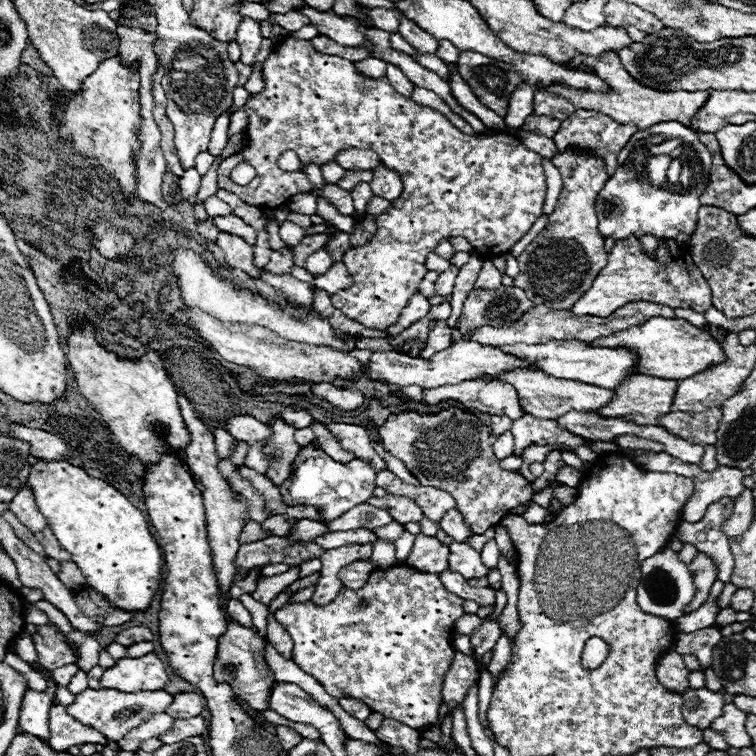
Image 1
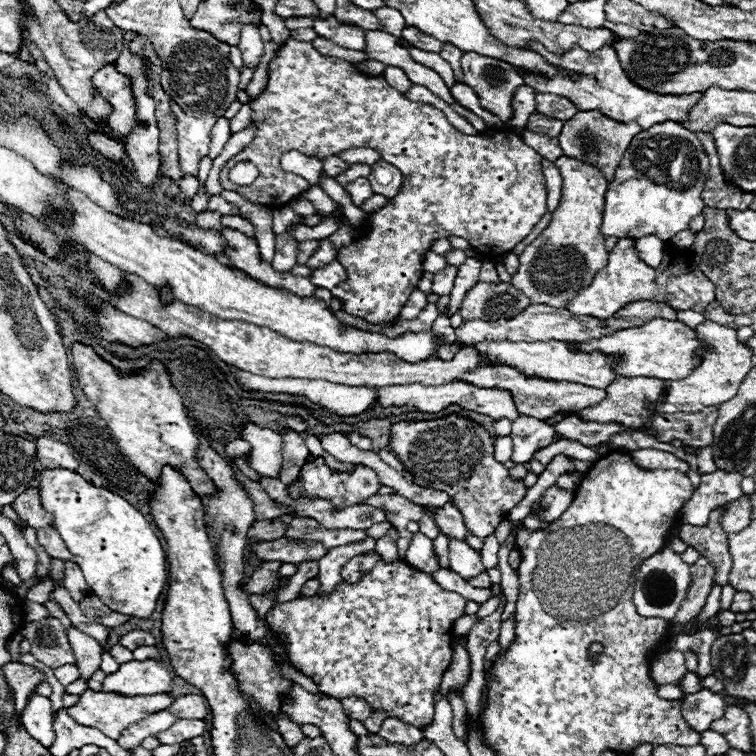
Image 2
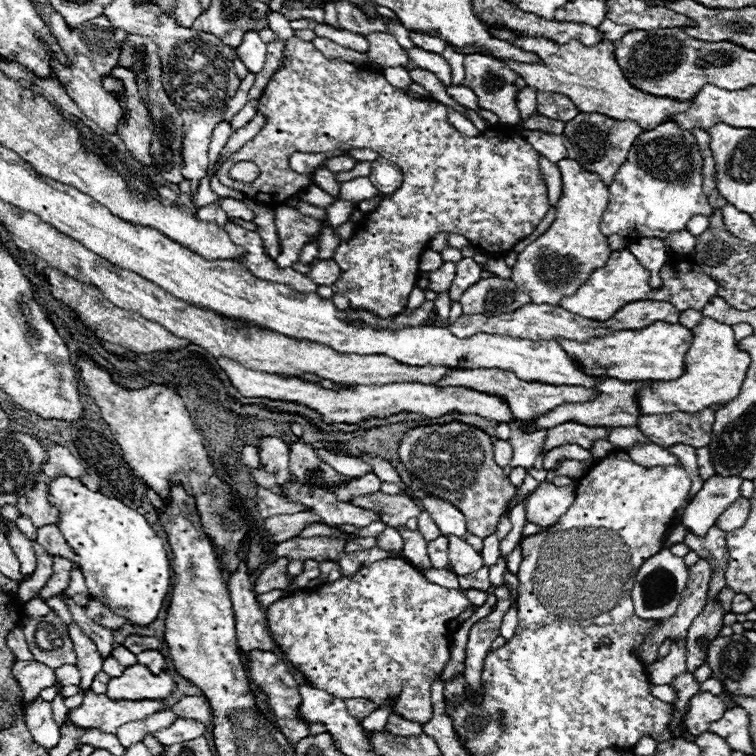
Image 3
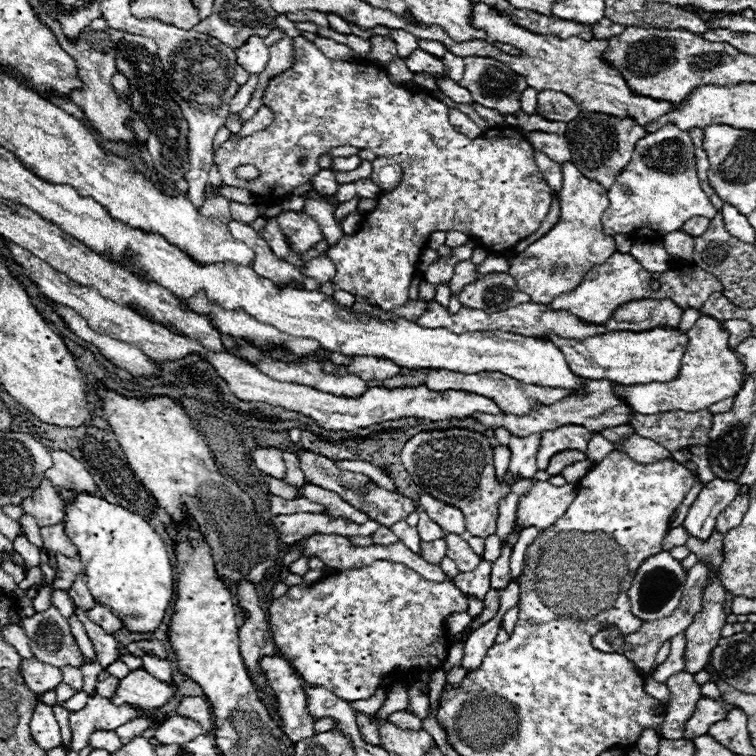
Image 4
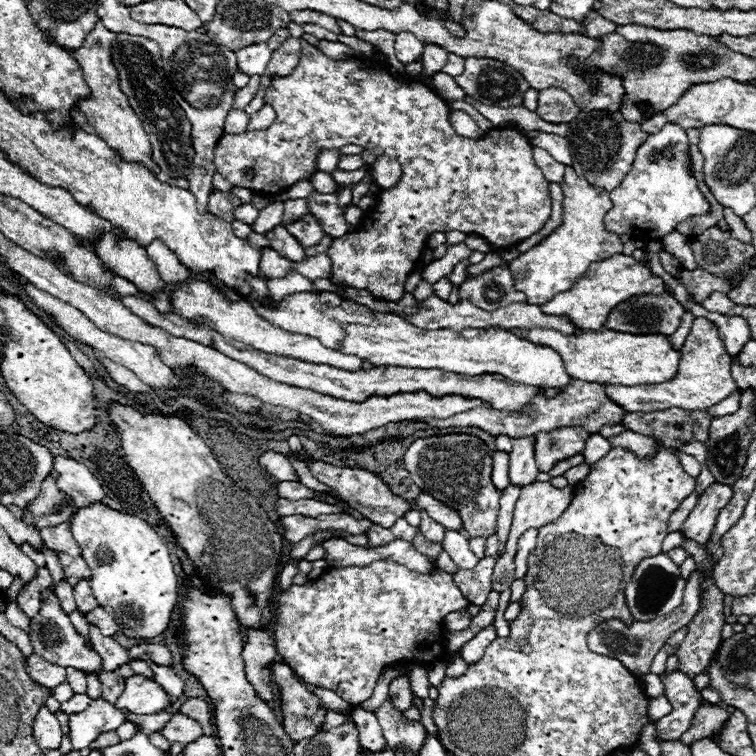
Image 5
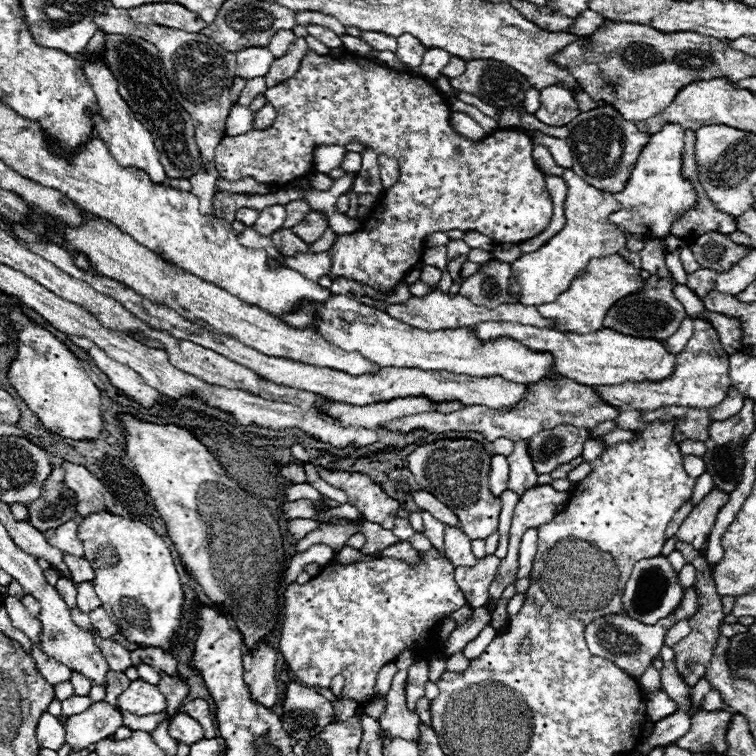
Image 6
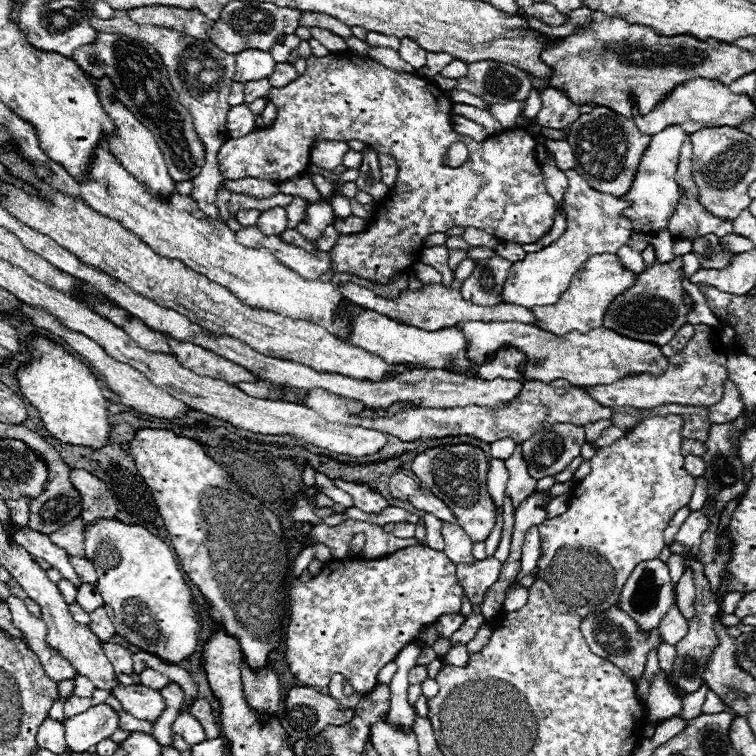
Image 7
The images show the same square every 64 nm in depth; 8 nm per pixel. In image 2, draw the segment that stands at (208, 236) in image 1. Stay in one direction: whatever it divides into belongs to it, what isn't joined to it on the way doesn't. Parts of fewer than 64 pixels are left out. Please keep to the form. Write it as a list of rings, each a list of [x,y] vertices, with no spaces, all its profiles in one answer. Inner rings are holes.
[[[202,212],[202,214],[196,214],[196,226],[202,228],[202,230],[210,230],[210,232],[220,232],[222,226],[220,226],[220,214],[218,212]]]

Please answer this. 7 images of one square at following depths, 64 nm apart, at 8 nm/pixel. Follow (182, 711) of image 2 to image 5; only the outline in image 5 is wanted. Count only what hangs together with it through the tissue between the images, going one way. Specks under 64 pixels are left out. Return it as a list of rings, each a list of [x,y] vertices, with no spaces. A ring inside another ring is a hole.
[[[188,698],[182,706],[180,706],[180,714],[186,714],[188,718],[200,722],[204,736],[216,736],[216,726],[210,714],[208,704],[202,698]]]

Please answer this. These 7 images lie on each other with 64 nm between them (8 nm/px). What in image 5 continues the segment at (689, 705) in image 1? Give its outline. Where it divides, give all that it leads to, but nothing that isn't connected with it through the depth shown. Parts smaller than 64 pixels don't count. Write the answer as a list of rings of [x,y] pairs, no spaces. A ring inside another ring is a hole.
[[[702,702],[700,708],[696,710],[694,718],[692,718],[692,726],[690,730],[686,730],[680,738],[680,742],[684,744],[692,744],[700,738],[712,738],[712,734],[716,730],[720,730],[720,726],[728,720],[728,710],[724,710],[722,706],[718,704],[708,704],[708,702]]]

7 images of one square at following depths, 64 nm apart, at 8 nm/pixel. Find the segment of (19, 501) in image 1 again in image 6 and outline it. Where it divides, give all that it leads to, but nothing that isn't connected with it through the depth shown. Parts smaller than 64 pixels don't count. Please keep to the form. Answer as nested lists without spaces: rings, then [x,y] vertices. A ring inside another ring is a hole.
[[[54,466],[52,474],[44,480],[40,498],[28,506],[28,520],[36,530],[44,532],[76,518],[74,494],[66,486],[62,486],[62,478],[64,470],[60,466]]]

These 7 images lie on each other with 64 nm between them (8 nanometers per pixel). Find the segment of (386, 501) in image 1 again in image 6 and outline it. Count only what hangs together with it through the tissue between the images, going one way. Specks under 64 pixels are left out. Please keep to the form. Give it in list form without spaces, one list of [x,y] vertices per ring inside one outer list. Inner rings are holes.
[[[316,466],[316,472],[330,486],[344,490],[348,494],[348,504],[356,506],[366,520],[388,530],[394,526],[396,512],[401,508],[400,502],[386,494],[370,476],[360,472],[352,474],[342,470],[326,470],[322,466]]]

